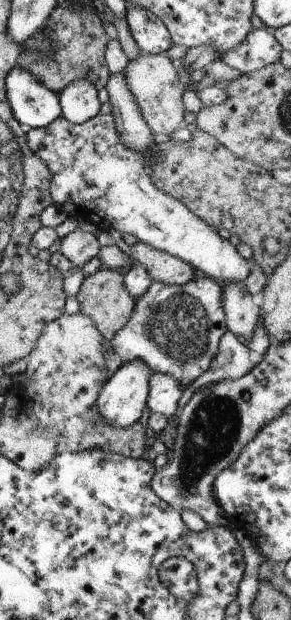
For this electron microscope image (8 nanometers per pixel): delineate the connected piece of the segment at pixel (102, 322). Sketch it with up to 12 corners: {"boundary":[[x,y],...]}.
{"boundary":[[115,270],[84,277],[79,312],[106,341],[135,305]]}

